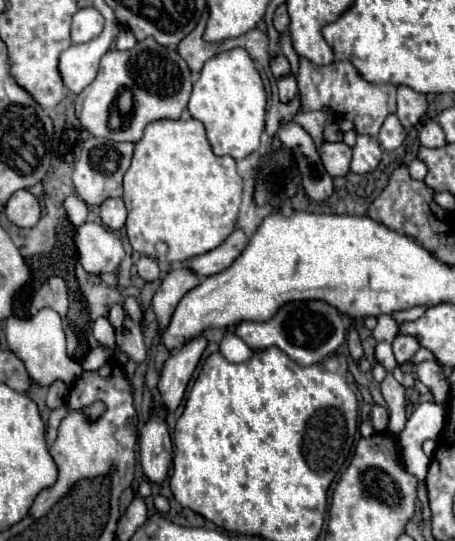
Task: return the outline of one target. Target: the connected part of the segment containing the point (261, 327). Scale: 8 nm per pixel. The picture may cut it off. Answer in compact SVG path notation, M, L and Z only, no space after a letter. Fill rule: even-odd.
M291 301L285 303L269 321L241 321L235 327L235 335L255 351L279 347L299 365L313 365L329 357L345 341L345 325L341 313L325 301Z

